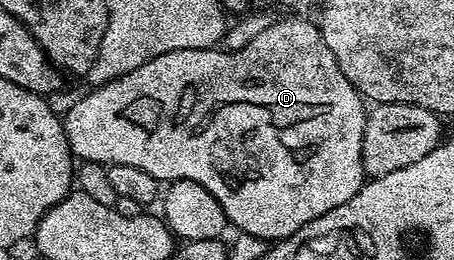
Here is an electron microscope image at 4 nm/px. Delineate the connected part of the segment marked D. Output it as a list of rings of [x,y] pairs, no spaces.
[[[306,16],[279,17],[270,27],[255,36],[239,51],[223,48],[197,50],[184,48],[176,52],[164,52],[111,82],[103,82],[93,87],[91,94],[78,98],[64,114],[62,126],[70,141],[70,150],[75,159],[82,162],[98,162],[103,166],[112,164],[132,164],[136,168],[156,176],[159,184],[176,181],[195,181],[201,188],[206,188],[220,202],[229,225],[235,230],[243,230],[254,238],[263,238],[266,244],[281,242],[283,238],[292,236],[304,224],[324,216],[324,212],[332,212],[332,208],[340,208],[340,204],[348,204],[356,192],[364,185],[366,169],[362,163],[362,141],[366,127],[367,103],[358,89],[340,72],[340,64],[336,64],[336,56],[332,56],[328,44],[324,44],[324,36],[318,30],[317,21],[309,22]]]

